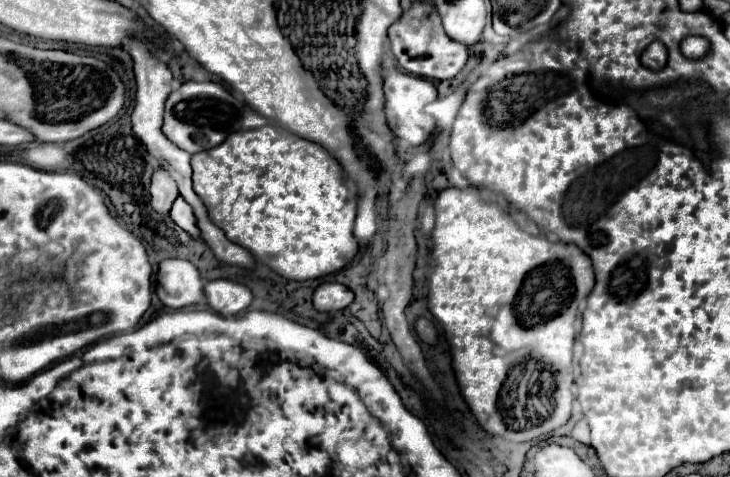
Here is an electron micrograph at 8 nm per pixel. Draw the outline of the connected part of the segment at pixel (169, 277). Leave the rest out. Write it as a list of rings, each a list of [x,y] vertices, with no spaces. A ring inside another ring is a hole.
[[[164,259],[158,265],[158,287],[166,293],[156,293],[160,301],[170,309],[194,305],[202,295],[202,277],[198,269],[186,259]]]

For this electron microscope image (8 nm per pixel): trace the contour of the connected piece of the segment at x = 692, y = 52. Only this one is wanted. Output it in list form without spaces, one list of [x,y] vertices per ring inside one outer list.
[[[690,37],[682,41],[682,53],[690,59],[700,59],[702,55],[706,55],[706,39],[698,39],[698,37]]]

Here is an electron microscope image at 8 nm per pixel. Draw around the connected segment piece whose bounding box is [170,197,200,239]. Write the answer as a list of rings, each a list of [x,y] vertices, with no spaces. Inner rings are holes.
[[[178,197],[170,209],[170,217],[174,219],[174,223],[178,223],[184,231],[188,231],[192,237],[200,239],[200,233],[198,233],[198,227],[196,227],[196,219],[194,219],[194,213],[192,213],[192,207],[182,199]]]

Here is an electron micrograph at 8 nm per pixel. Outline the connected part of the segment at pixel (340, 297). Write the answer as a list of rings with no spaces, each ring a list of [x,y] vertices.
[[[324,281],[316,287],[312,301],[314,301],[314,309],[330,313],[330,311],[346,309],[354,301],[354,293],[342,283]]]

